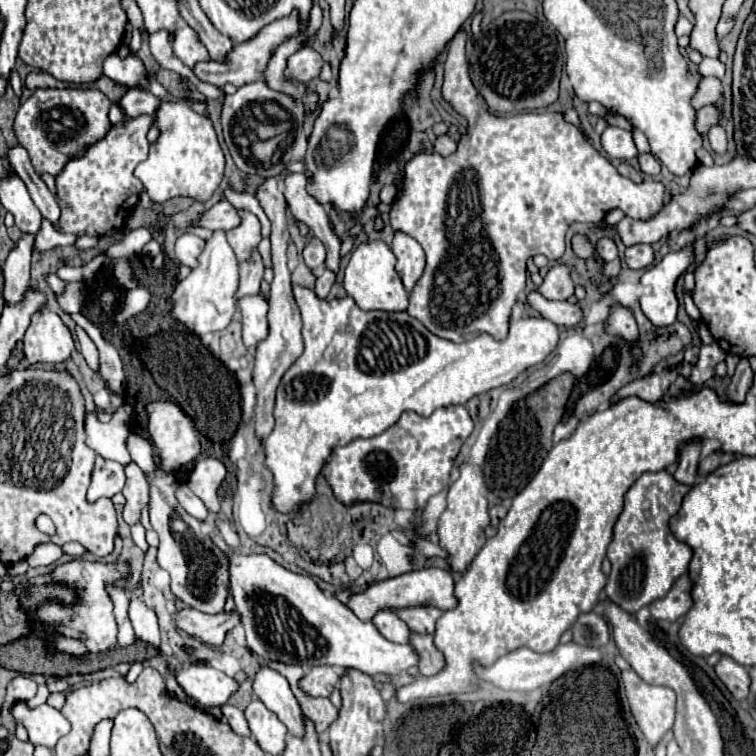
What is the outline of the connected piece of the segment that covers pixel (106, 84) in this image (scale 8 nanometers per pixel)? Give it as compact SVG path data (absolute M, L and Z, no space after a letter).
M101 76L101 78L97 78L95 82L91 82L91 84L84 84L85 88L97 88L97 90L101 90L113 104L117 102L119 104L119 100L121 100L121 96L123 96L123 92L125 90L129 90L127 86L119 86L119 84L115 84L111 78L107 78L107 76Z

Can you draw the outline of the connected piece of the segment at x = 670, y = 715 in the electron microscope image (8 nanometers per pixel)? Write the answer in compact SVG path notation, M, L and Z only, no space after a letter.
M633 670L623 672L623 684L639 728L643 730L651 748L657 748L675 722L675 692L665 686L643 682Z

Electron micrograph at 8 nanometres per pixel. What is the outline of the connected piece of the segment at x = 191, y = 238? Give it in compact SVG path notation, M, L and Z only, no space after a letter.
M183 234L183 236L177 238L175 258L177 258L181 264L193 268L193 266L197 264L197 254L201 254L203 246L205 246L205 240L203 240L203 238L199 238L199 236L195 236L195 234Z

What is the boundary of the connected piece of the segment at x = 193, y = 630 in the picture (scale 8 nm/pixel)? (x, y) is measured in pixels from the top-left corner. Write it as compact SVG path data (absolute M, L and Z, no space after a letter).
M183 608L173 616L173 626L203 640L209 646L221 646L225 634L239 624L237 612L221 612L221 614L201 614L193 608Z

